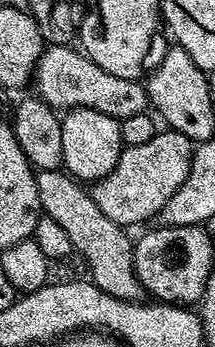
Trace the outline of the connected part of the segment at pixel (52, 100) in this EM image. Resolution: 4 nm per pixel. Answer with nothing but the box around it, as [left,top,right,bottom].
[36,46,148,117]

